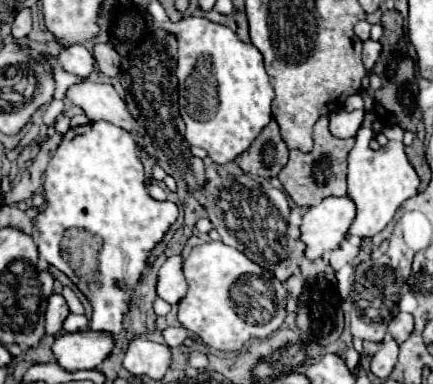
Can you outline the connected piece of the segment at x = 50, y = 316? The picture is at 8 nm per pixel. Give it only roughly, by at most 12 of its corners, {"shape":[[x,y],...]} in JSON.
{"shape":[[52,294],[46,308],[46,334],[62,330],[68,306],[62,294]]}

